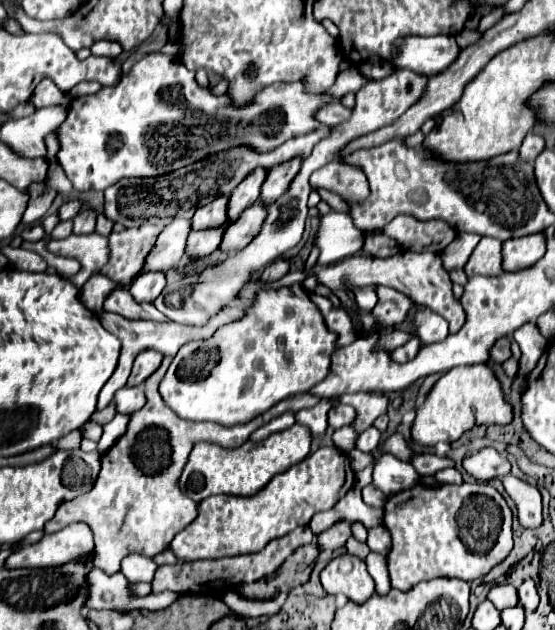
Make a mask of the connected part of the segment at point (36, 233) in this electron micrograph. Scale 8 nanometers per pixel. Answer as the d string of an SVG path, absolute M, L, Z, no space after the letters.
M29 225L21 231L21 237L23 241L39 241L41 237L45 237L45 231L41 225Z

